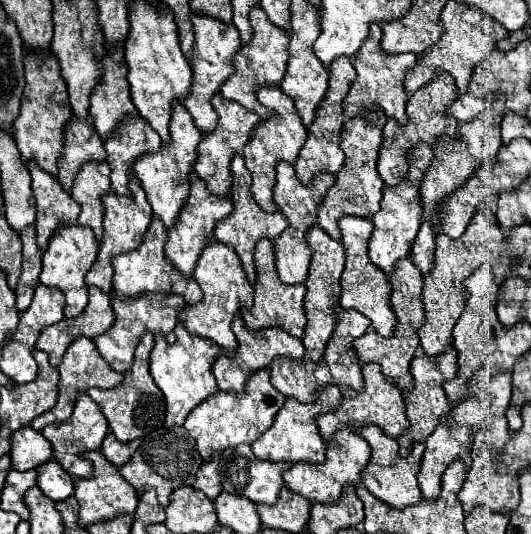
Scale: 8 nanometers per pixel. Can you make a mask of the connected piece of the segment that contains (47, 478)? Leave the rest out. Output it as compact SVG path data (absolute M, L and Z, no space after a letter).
M55 459L37 467L37 487L53 501L73 495L73 479Z

